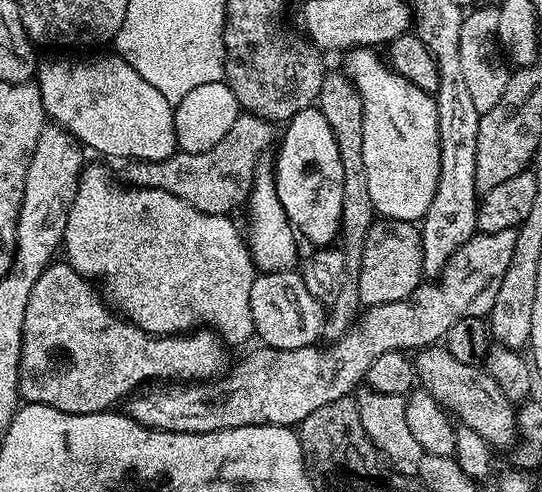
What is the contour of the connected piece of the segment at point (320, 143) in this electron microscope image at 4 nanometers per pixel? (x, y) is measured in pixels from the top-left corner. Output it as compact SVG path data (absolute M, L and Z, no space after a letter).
M313 105L302 109L294 118L287 120L284 136L279 136L275 148L274 170L276 173L276 192L286 209L286 217L301 236L312 242L313 248L326 247L337 242L340 235L340 218L342 217L342 157L338 153L338 141L330 121L320 112L319 106Z

